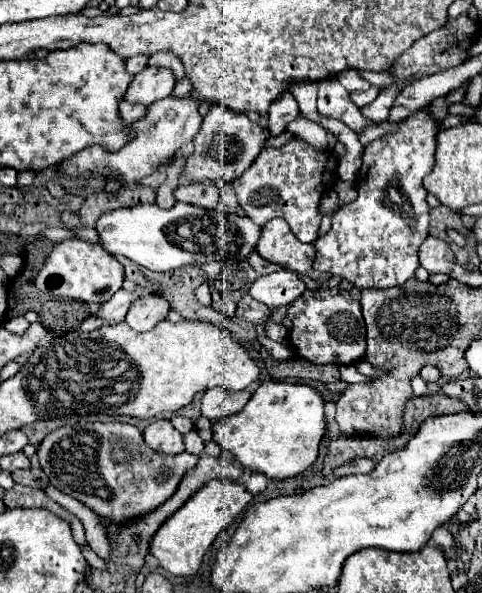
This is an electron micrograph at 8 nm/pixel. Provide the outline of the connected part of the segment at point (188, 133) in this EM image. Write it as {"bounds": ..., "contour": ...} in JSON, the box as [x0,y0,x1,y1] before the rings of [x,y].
{"bounds":[62,94,202,184],"contour":[[[186,94],[182,98],[166,96],[154,104],[148,106],[146,118],[134,122],[130,128],[136,132],[136,136],[120,150],[110,152],[106,148],[100,148],[98,144],[74,154],[70,160],[62,162],[62,170],[68,176],[84,176],[100,174],[100,176],[114,176],[116,180],[122,180],[122,184],[138,184],[144,176],[152,174],[160,164],[166,164],[184,144],[188,144],[200,130],[202,116],[198,112],[200,106],[198,94]]]}

